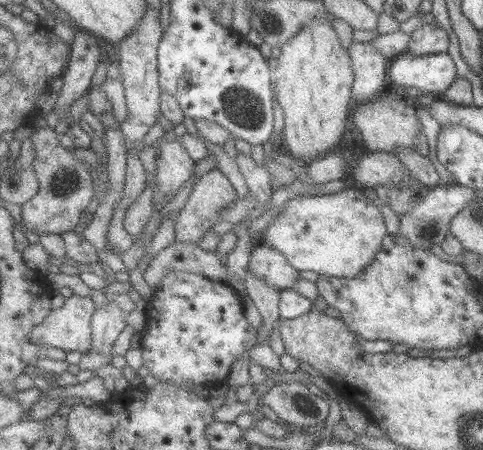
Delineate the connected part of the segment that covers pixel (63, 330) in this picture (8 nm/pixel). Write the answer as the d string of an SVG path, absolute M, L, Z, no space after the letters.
M70 296L59 310L52 310L48 318L32 331L35 345L60 348L65 353L90 352L94 331L92 317L96 312L95 301L90 297Z

